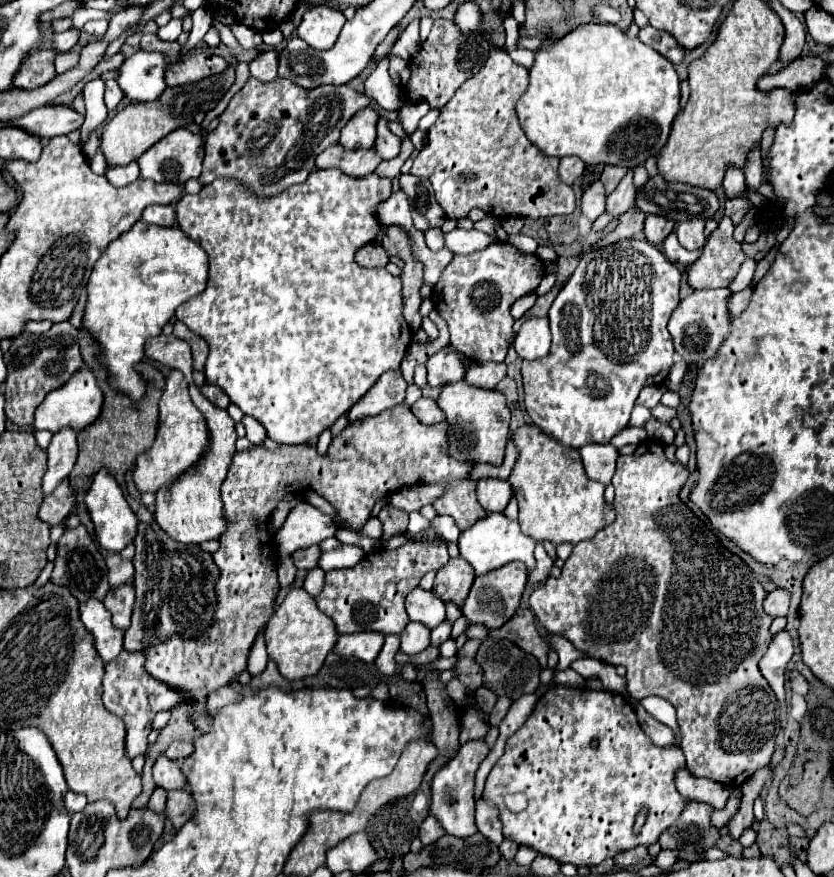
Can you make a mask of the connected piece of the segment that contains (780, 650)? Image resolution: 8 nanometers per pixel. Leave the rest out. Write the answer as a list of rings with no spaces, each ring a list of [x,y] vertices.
[[[780,631],[780,635],[774,635],[772,643],[768,645],[766,655],[758,663],[760,673],[768,679],[778,699],[784,699],[786,665],[792,659],[792,655],[794,655],[794,643],[786,631]]]

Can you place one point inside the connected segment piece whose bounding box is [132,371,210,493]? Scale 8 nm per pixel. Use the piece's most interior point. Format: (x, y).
(182, 435)

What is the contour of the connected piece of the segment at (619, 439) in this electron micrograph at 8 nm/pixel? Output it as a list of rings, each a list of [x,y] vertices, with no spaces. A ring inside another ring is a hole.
[[[626,427],[626,429],[622,429],[618,435],[614,435],[614,437],[610,439],[610,443],[612,443],[616,449],[620,449],[620,447],[624,447],[624,445],[638,445],[638,441],[642,443],[644,439],[646,439],[644,429]],[[638,433],[640,433],[640,437],[638,437]]]

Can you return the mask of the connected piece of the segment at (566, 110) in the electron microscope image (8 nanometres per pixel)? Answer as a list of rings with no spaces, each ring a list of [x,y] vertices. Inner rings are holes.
[[[588,23],[572,29],[564,37],[556,39],[548,49],[538,49],[534,65],[528,69],[528,89],[522,93],[522,97],[516,103],[516,115],[520,121],[520,127],[524,129],[526,137],[544,153],[544,155],[554,155],[554,157],[566,157],[566,155],[576,155],[588,165],[622,165],[622,167],[638,167],[644,165],[646,159],[656,157],[660,149],[666,145],[666,139],[670,135],[670,127],[674,117],[680,111],[680,79],[674,69],[674,65],[662,57],[658,51],[654,51],[650,45],[644,45],[638,37],[630,39],[624,31],[620,31],[616,25],[604,25],[604,23]]]

